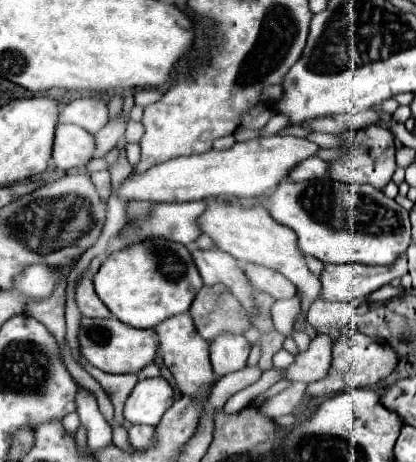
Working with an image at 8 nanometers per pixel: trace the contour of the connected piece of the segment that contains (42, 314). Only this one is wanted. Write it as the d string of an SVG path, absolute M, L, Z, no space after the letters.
M62 284L62 288L56 288L48 300L32 302L28 306L28 314L34 316L36 320L40 320L50 330L50 334L58 340L60 346L64 344L64 336L66 336L64 302L66 302L66 288Z

